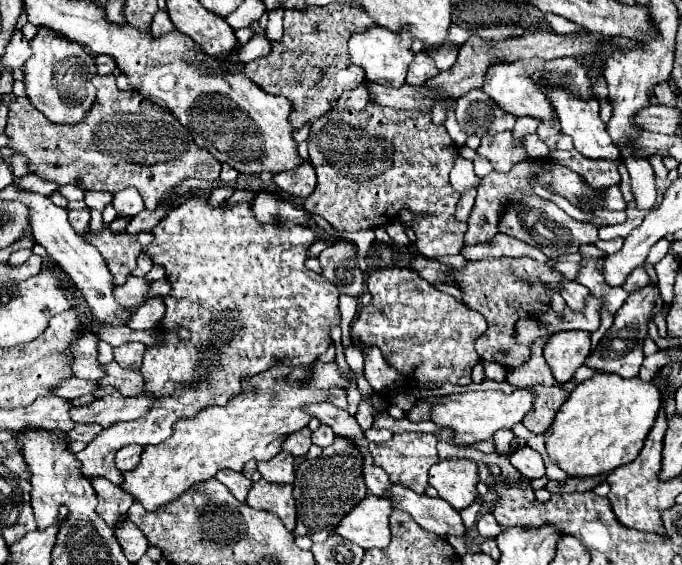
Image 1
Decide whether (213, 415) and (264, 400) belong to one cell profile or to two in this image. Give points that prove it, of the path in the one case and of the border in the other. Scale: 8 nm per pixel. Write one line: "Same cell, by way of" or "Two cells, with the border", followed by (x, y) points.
Same cell, by way of (245, 419)

